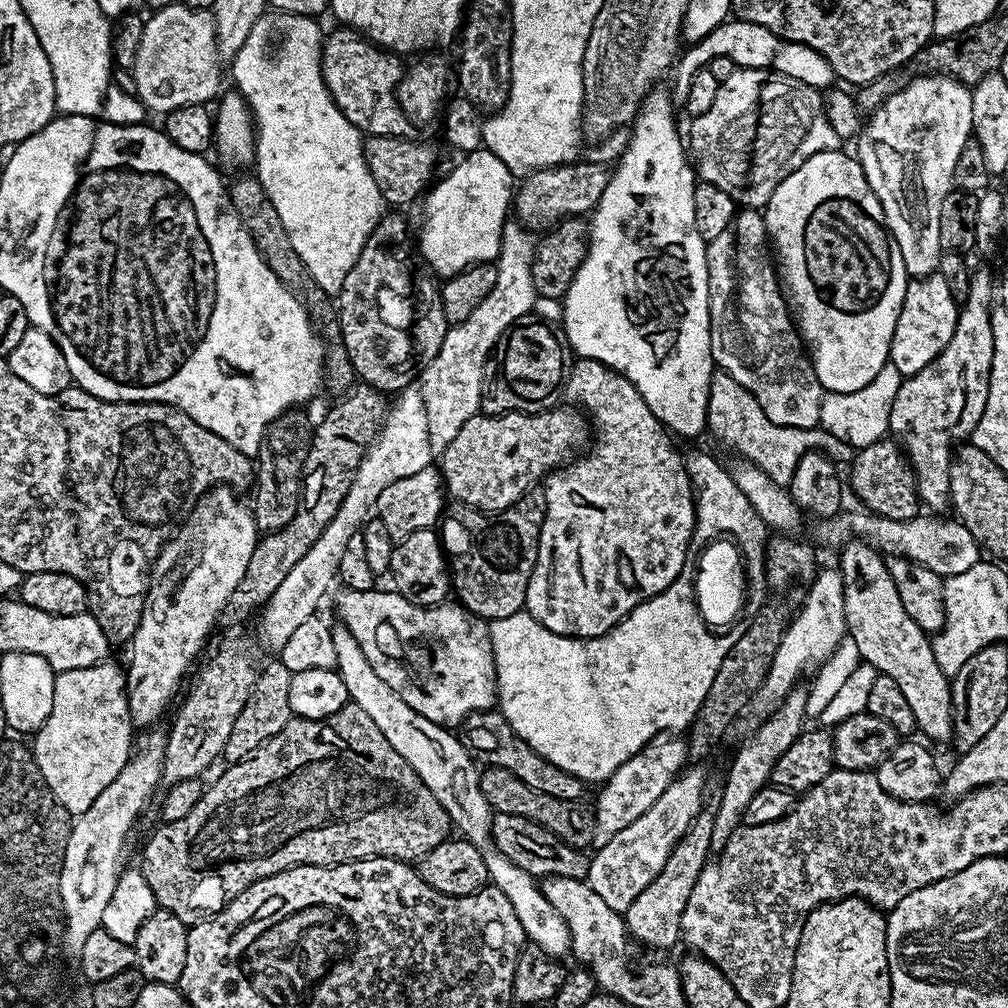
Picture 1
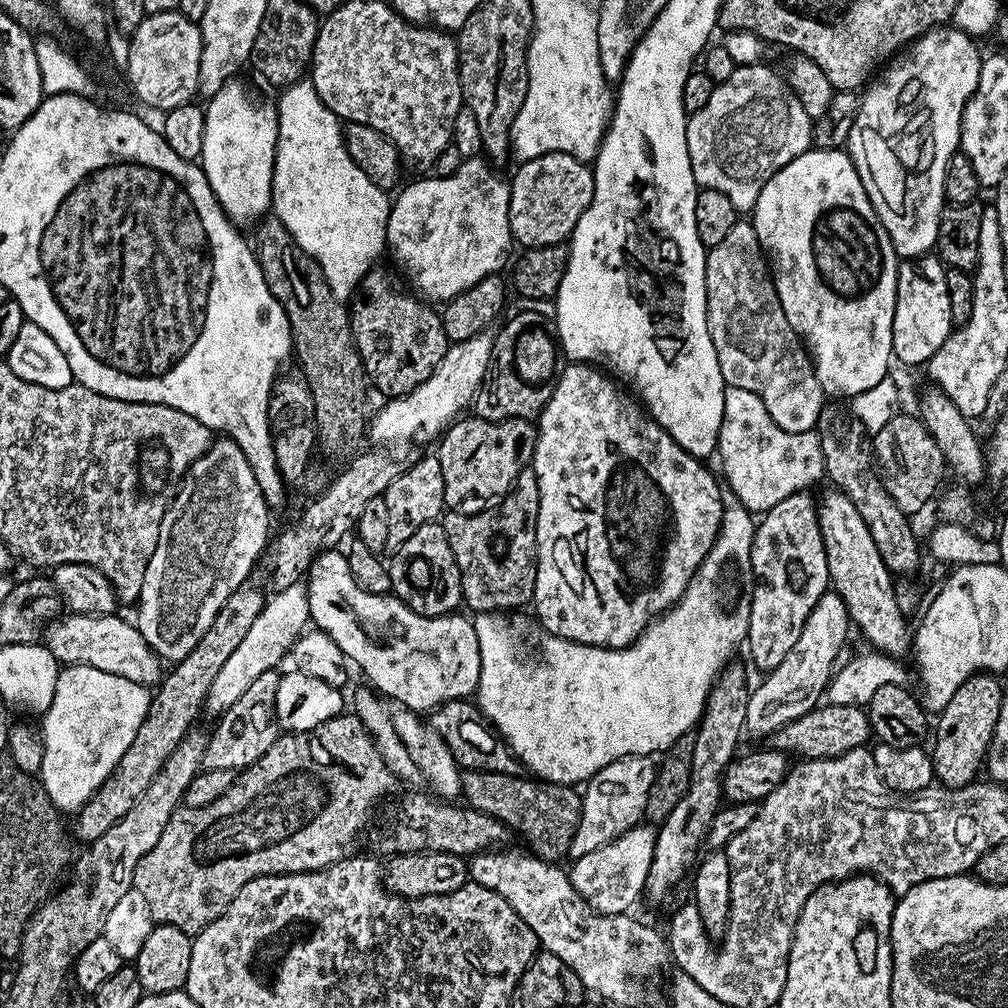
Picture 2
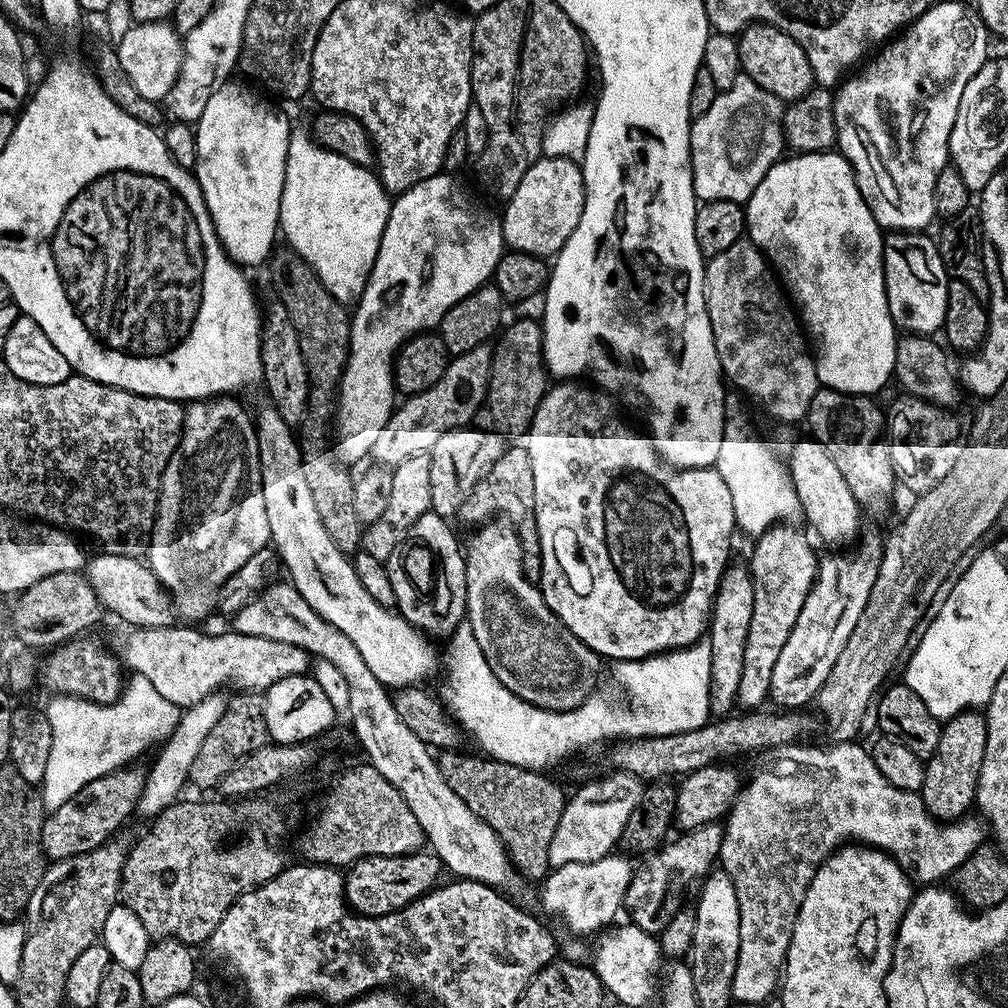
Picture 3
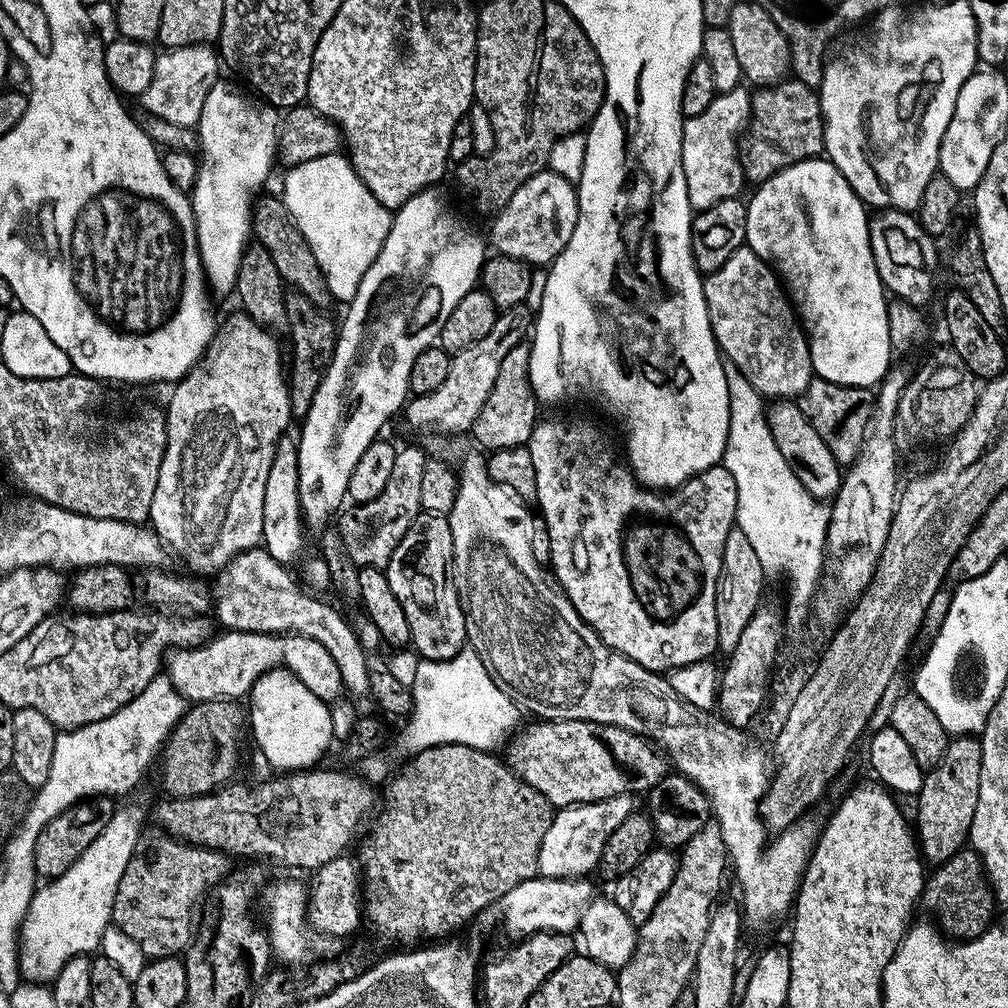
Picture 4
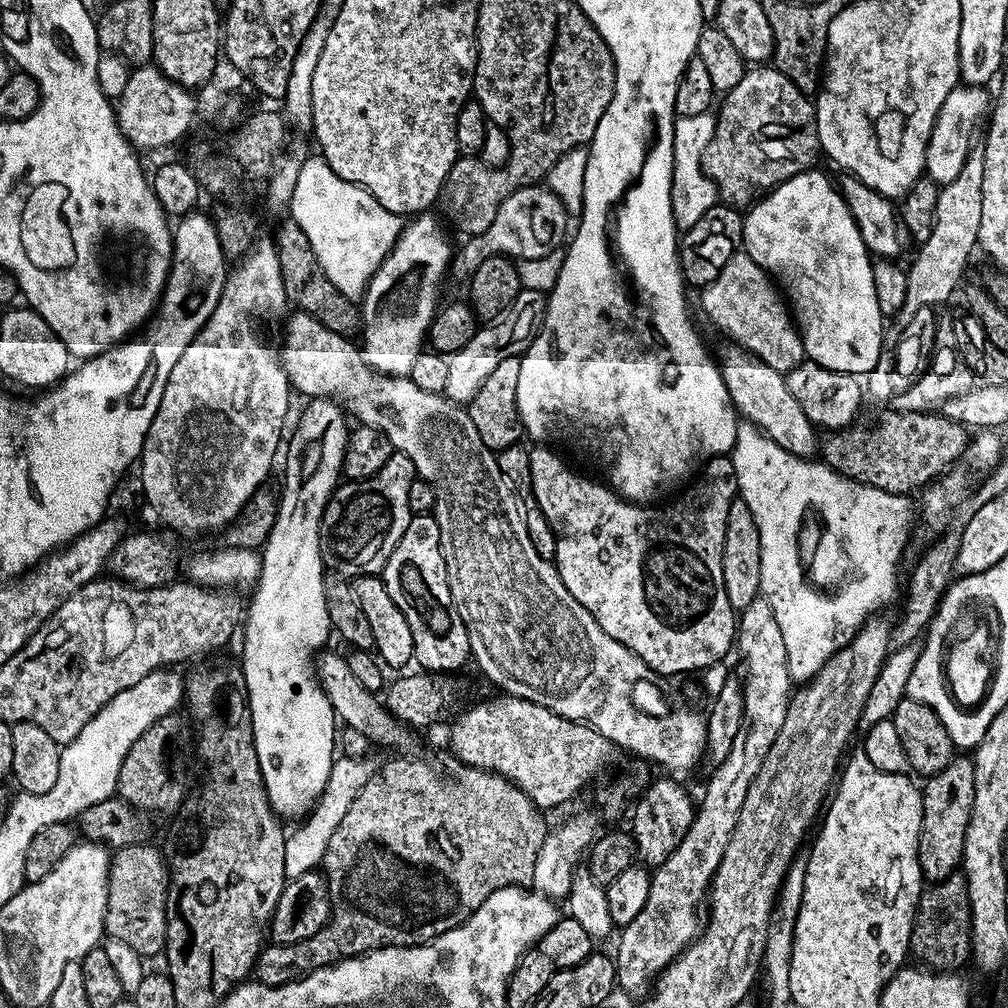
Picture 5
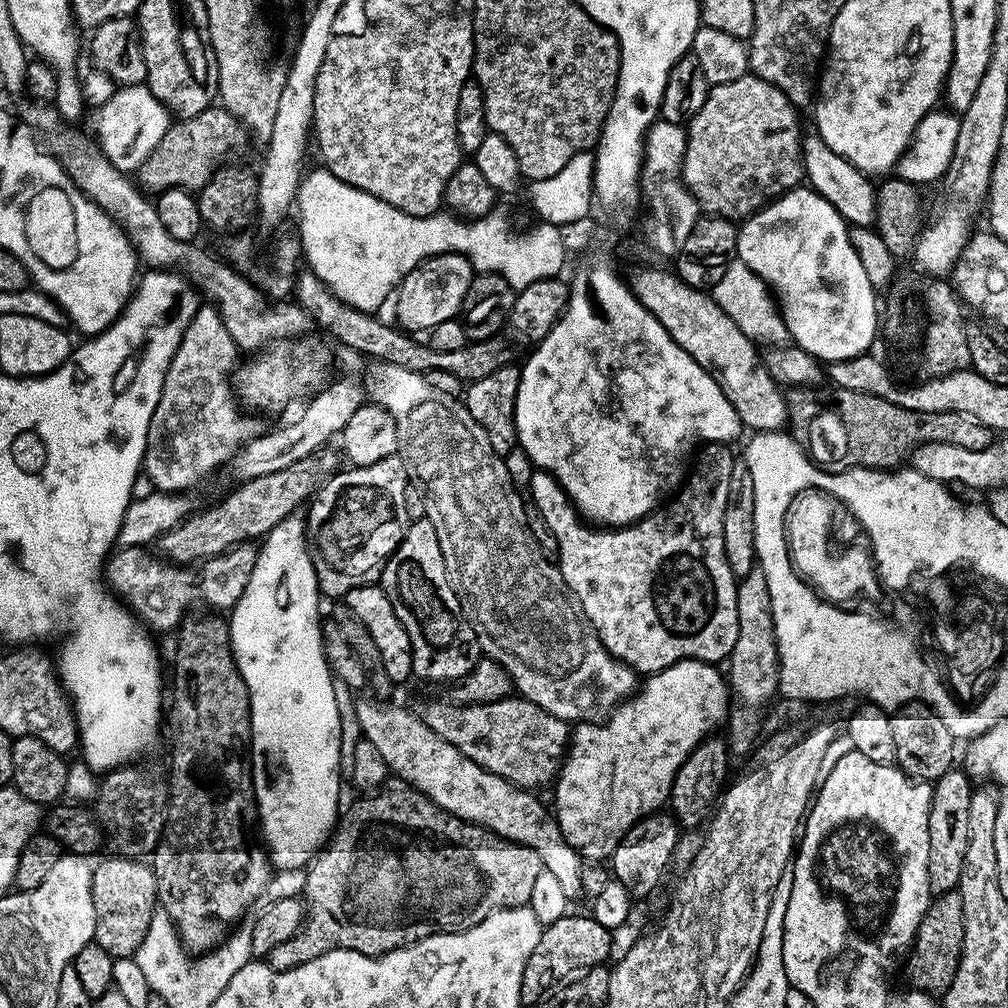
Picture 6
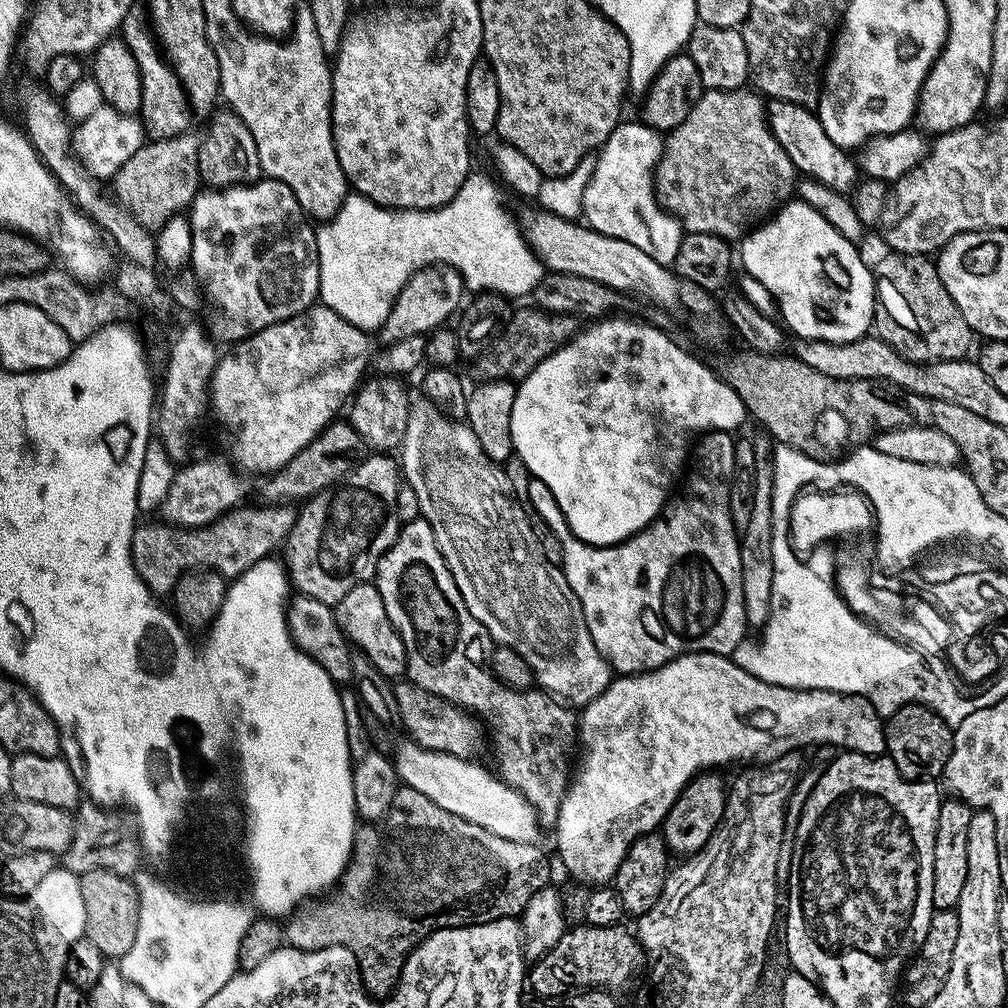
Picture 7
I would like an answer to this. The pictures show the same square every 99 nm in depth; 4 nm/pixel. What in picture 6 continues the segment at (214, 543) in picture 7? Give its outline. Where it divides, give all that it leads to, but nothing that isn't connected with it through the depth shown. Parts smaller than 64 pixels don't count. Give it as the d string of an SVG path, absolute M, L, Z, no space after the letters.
M252 542L237 544L221 556L203 561L195 570L173 564L155 551L147 551L150 550L144 546L113 551L106 561L106 580L111 591L152 632L168 632L171 628L172 631L179 629L186 616L184 611L191 606L192 600L201 600L202 603L209 604L212 607L209 609L212 610L231 610L238 598L242 598L246 582L250 582L258 548Z

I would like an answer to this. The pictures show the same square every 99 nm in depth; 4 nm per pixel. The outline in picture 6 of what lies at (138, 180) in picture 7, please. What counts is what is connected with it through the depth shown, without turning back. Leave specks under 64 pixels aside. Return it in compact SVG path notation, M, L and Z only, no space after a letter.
M213 106L202 110L202 114L177 119L169 123L166 134L162 134L162 142L158 142L150 158L142 162L138 169L139 183L152 194L159 194L168 188L184 188L196 194L227 161L224 159L242 151L248 140L250 141L250 133L247 127L222 106Z

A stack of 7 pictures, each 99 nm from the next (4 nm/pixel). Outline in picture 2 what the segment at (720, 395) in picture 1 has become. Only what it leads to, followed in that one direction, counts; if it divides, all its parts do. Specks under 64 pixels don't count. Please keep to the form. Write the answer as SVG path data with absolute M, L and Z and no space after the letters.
M725 387L724 389L724 413L722 414L722 426L720 427L720 439L718 441L718 457L720 456L720 464L724 467L724 476L723 479L726 481L728 479L728 484L732 487L732 492L737 501L743 504L745 508L748 509L749 512L753 514L763 514L765 512L770 511L774 506L778 506L778 502L782 502L782 498L790 498L790 494L794 494L795 492L803 492L805 490L811 489L811 484L816 484L821 479L822 481L825 479L826 473L824 470L824 455L822 454L822 446L820 445L820 438L816 435L815 431L810 432L791 432L790 430L782 430L782 426L778 426L778 422L774 418L770 418L770 414L766 414L766 406L762 406L762 398L758 398L758 394L754 394L750 390L742 390L741 388L730 388Z

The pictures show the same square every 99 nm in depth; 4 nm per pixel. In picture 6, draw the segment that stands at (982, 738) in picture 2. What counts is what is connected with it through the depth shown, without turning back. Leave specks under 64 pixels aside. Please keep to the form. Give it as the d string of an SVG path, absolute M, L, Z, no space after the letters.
M953 770L942 774L942 778L938 778L932 784L930 858L926 866L926 874L928 875L928 891L933 897L957 891L960 887L966 846L970 846L970 798L973 791L973 781L963 770Z

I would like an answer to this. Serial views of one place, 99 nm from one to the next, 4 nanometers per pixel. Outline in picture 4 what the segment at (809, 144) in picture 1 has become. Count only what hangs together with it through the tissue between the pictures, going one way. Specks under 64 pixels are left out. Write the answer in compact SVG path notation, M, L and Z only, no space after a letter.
M739 86L728 93L719 93L702 114L689 116L684 121L682 170L686 174L686 194L696 212L726 198L739 197L740 187L745 187L740 139L752 118L752 98L749 89L745 88Z

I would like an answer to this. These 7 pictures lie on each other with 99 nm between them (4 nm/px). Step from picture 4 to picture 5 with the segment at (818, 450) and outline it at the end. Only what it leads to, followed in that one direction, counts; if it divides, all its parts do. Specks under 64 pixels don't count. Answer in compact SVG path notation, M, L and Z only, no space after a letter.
M728 342L725 345L720 356L718 355L718 367L737 413L747 423L756 425L774 442L778 442L782 450L795 456L815 457L815 452L816 455L818 452L818 429L810 422L810 418L806 418L802 406L798 406L798 401L791 396L790 386L786 386L784 381L785 373L766 366L766 362L750 355L734 343Z

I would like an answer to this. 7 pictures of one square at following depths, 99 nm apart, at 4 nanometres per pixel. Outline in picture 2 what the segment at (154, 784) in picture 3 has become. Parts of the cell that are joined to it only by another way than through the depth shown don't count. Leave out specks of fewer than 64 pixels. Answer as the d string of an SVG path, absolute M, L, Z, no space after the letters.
M303 583L286 586L286 590L269 595L258 618L254 618L254 626L250 626L246 638L242 638L238 650L234 650L234 654L230 654L230 659L222 665L222 670L218 670L218 678L214 678L208 691L207 711L222 714L234 706L234 702L238 702L246 690L250 690L254 678L262 678L262 674L273 671L276 663L291 653L292 643L309 627L309 610L308 590Z

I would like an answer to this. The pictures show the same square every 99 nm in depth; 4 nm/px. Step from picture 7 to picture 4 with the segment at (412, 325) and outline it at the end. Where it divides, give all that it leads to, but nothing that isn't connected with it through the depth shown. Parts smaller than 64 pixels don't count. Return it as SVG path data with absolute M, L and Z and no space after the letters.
M544 169L536 174L533 178L528 178L526 182L522 184L514 192L514 197L510 198L510 202L506 202L506 206L501 210L501 212L495 213L494 219L496 220L492 224L492 240L490 236L490 244L492 244L497 253L501 256L509 256L510 258L514 258L515 260L524 260L527 264L531 264L533 266L548 266L551 265L552 261L555 260L556 255L561 252L561 250L566 246L566 242L570 242L570 234L574 234L574 226L578 222L578 214L580 213L580 197L573 181L570 181L566 178L562 178L560 174L553 171L552 169Z

